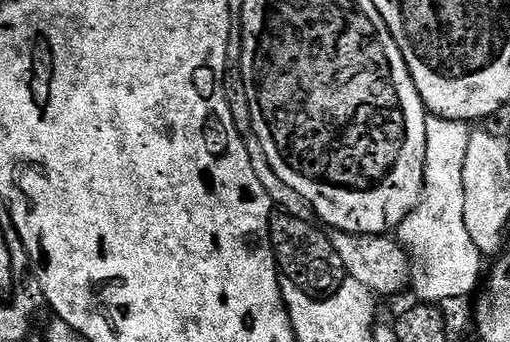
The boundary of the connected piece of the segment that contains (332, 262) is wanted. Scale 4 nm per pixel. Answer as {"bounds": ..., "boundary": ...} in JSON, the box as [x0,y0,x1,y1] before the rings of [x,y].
{"bounds":[271,213,345,293],"boundary":[[[284,213],[272,214],[271,248],[275,254],[275,264],[290,286],[300,287],[308,293],[333,293],[345,278],[343,265],[341,257],[334,251],[332,240],[327,235],[323,236],[318,229],[311,221],[299,220]]]}

